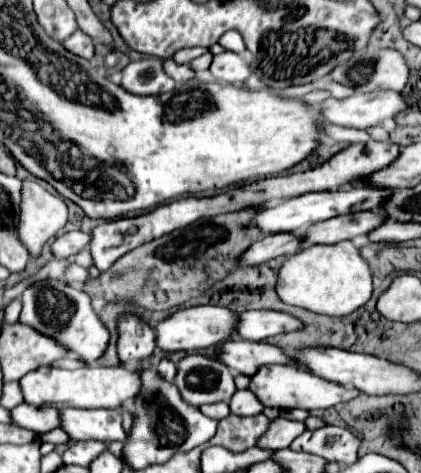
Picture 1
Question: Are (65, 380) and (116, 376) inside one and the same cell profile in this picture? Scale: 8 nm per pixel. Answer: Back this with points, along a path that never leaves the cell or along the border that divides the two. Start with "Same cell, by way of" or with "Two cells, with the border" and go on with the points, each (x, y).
Same cell, by way of (90, 382)

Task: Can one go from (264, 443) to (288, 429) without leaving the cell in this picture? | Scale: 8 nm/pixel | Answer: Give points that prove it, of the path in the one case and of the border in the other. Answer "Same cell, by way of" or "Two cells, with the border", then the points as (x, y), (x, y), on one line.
Same cell, by way of (276, 439)

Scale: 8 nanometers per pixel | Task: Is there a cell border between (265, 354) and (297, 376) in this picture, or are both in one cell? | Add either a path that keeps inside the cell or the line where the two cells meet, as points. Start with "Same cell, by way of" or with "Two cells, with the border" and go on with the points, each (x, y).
Two cells, with the border (251, 378), (253, 375), (255, 375), (255, 373), (257, 373), (257, 371), (259, 371), (261, 367), (264, 367), (265, 365), (294, 365), (295, 363)

